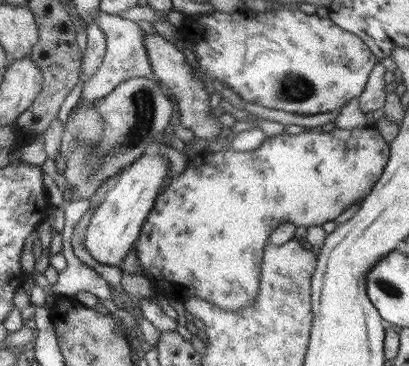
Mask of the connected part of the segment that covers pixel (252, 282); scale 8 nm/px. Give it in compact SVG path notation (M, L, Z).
M365 126L354 129L334 128L331 132L301 132L300 134L279 134L273 137L267 137L260 147L252 151L234 151L224 148L218 150L205 150L195 154L188 160L186 169L172 177L172 181L164 191L158 192L153 208L150 210L145 224L142 225L140 237L136 240L135 250L137 253L139 266L142 268L142 274L152 280L158 291L166 293L168 297L197 297L204 301L209 301L228 311L237 311L250 306L256 299L260 287L261 265L263 253L266 244L269 243L269 237L274 229L284 223L292 223L297 227L323 226L327 221L334 221L338 215L348 209L353 203L360 203L374 184L383 174L383 169L389 160L389 143L384 141L376 127Z

